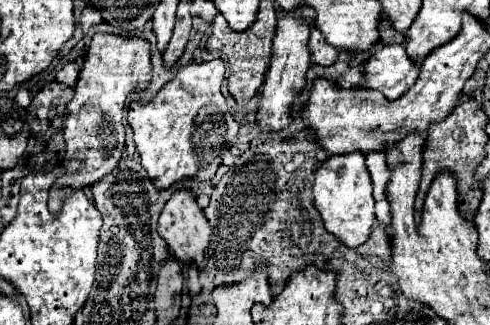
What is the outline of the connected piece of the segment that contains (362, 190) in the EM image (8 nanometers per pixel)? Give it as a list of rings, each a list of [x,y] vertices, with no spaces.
[[[356,151],[332,155],[318,167],[314,181],[314,205],[320,211],[326,229],[348,247],[358,247],[370,237],[370,227],[374,223],[374,197],[364,153]]]

